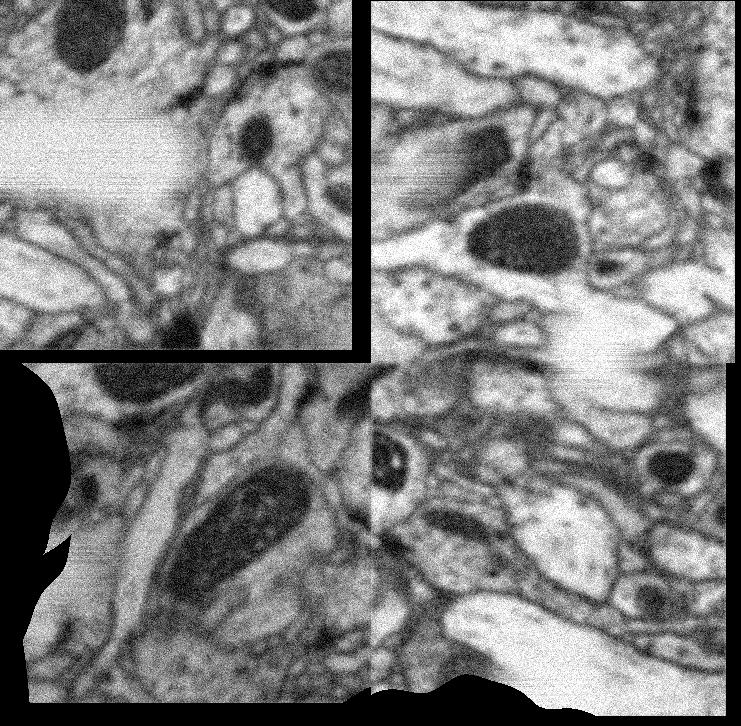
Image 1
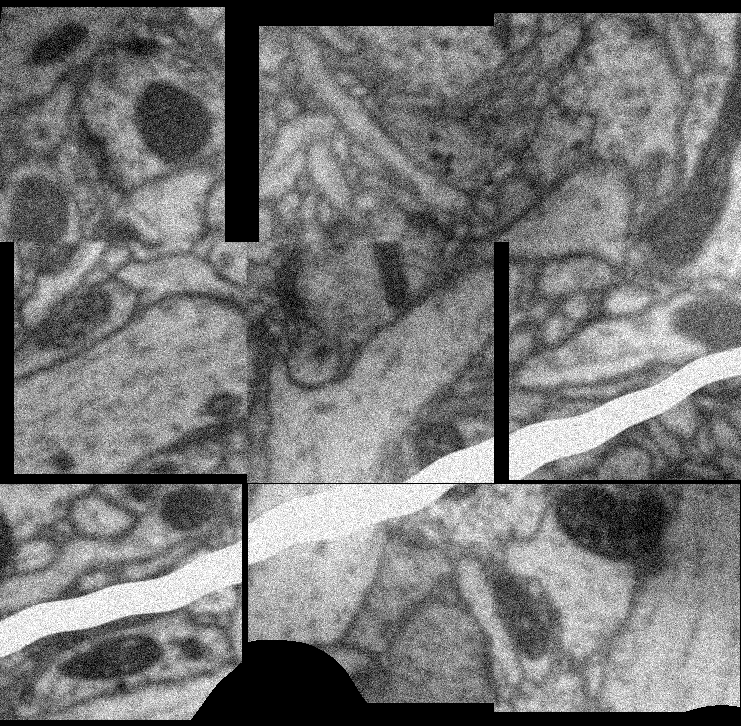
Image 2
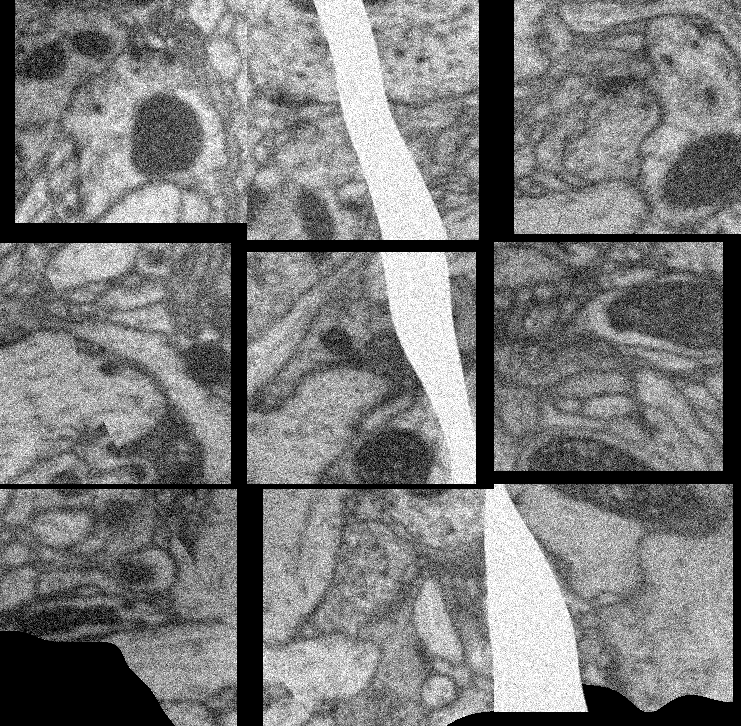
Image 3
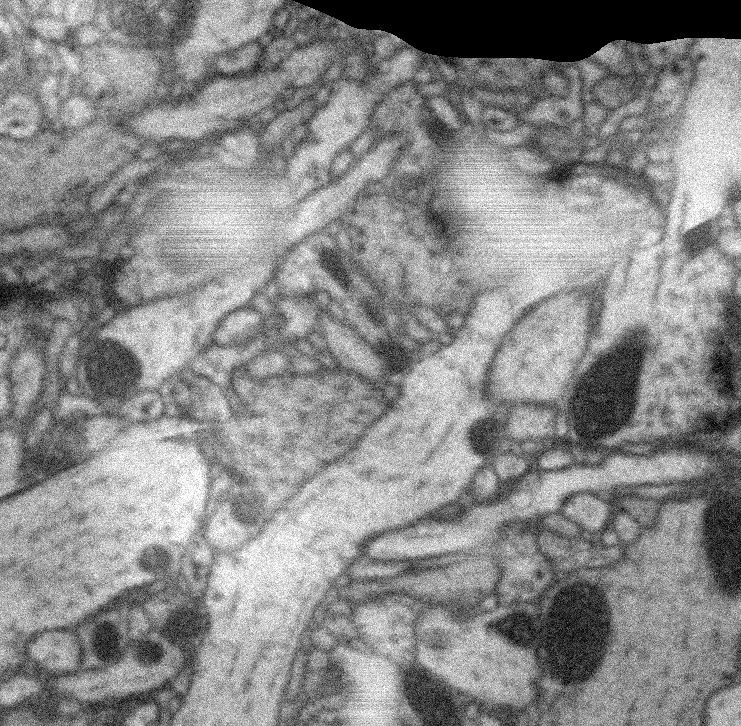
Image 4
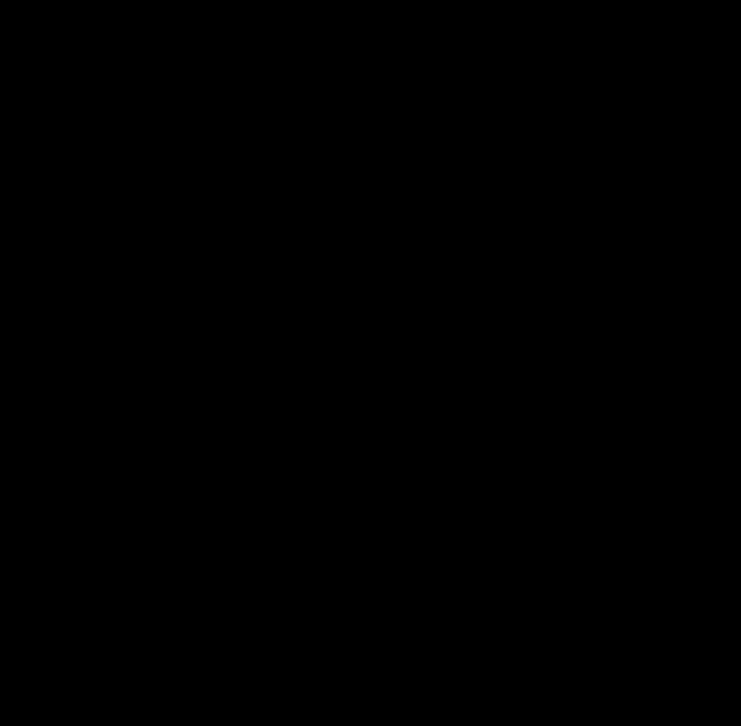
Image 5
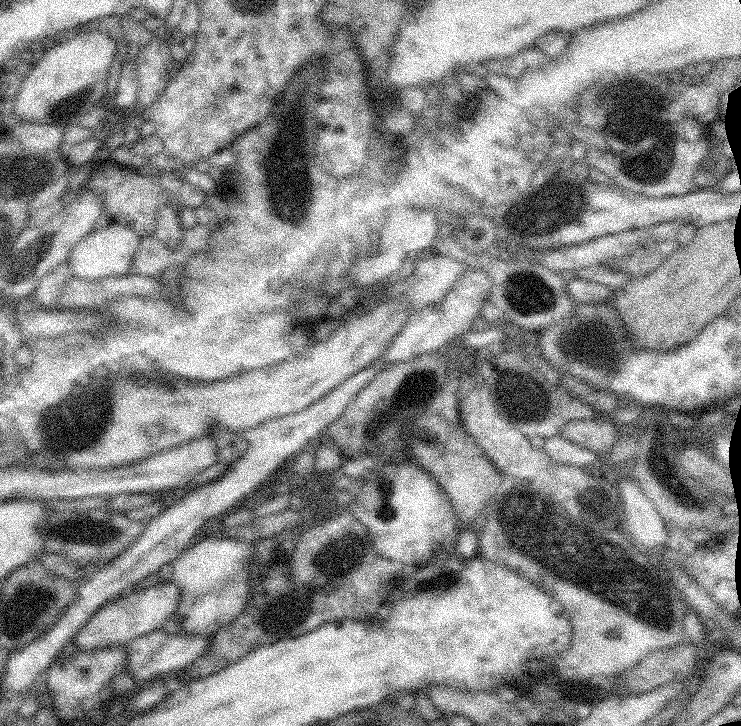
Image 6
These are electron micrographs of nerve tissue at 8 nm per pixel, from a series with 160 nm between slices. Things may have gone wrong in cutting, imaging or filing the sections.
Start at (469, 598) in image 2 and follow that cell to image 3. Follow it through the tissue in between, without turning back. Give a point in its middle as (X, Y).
(433, 627)

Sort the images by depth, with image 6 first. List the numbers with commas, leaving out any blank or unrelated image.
6, 1, 3, 2, 4

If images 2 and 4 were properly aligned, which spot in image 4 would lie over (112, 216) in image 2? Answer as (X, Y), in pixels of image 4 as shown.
(109, 341)

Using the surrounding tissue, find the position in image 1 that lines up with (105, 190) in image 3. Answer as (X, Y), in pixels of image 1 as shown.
(291, 178)

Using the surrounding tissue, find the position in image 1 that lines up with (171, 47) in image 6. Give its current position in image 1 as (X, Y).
(198, 1)

